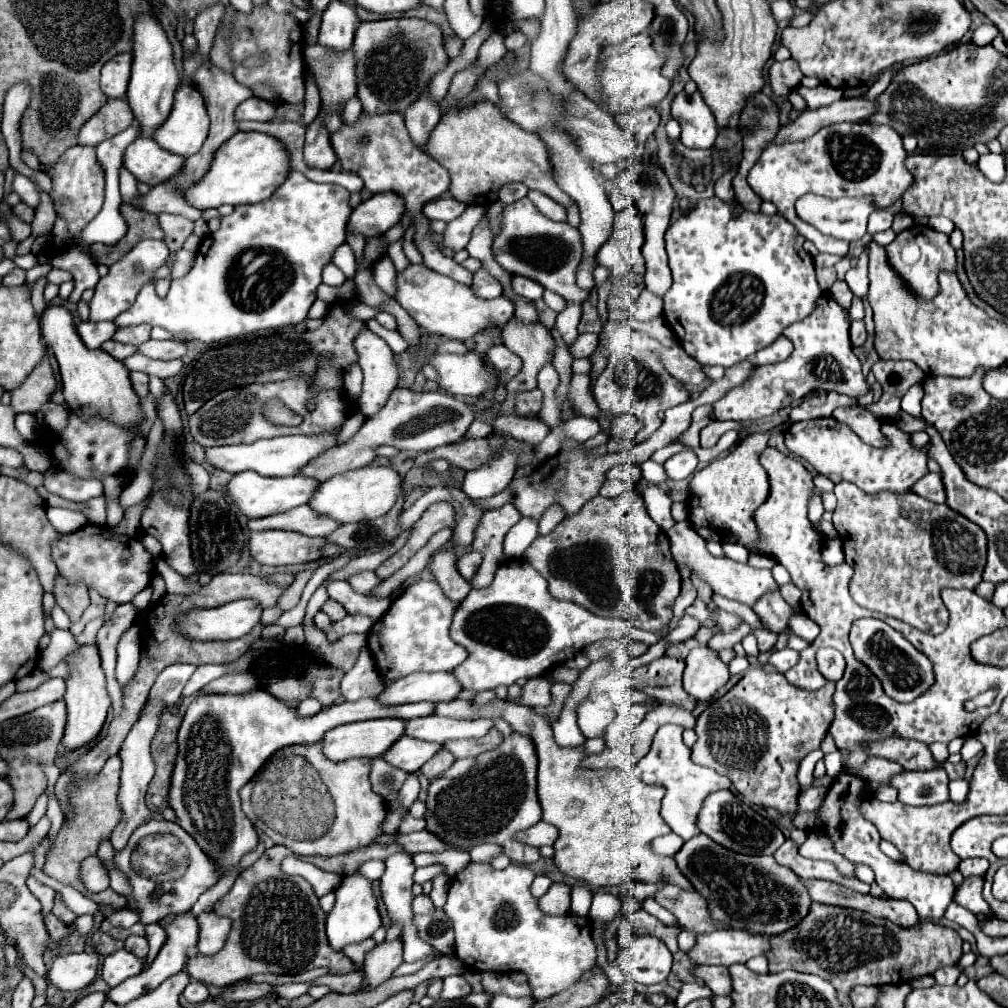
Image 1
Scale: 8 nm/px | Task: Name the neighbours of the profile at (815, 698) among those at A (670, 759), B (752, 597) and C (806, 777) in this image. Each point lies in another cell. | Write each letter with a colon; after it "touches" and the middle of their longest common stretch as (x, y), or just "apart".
A: touches (709, 767)
B: apart
C: touches (798, 767)

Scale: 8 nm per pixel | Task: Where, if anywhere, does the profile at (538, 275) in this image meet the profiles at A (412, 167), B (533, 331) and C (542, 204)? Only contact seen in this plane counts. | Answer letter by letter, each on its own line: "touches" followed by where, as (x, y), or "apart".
A: apart
B: apart
C: touches (542, 213)

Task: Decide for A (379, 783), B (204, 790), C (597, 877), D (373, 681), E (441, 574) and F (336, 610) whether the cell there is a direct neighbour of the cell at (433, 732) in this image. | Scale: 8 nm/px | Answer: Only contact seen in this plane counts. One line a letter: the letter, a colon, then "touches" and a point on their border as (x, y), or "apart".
A: apart
B: touches (421, 716)
C: touches (462, 718)
D: apart
E: apart
F: apart

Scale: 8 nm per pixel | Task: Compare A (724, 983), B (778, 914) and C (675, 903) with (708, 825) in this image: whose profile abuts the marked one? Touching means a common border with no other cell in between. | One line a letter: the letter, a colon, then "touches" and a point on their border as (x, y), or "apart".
A: apart
B: touches (732, 849)
C: apart

